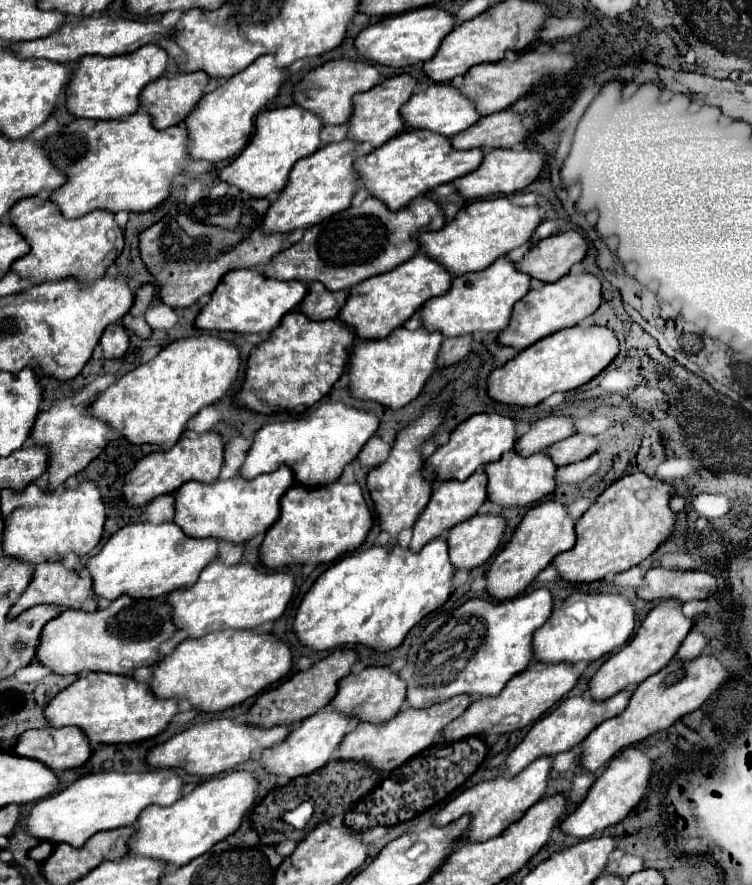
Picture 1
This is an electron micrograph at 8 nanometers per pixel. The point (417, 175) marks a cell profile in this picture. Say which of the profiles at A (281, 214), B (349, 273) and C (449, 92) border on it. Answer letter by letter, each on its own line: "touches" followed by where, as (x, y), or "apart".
A: touches (356, 172)
B: touches (398, 208)
C: touches (429, 130)

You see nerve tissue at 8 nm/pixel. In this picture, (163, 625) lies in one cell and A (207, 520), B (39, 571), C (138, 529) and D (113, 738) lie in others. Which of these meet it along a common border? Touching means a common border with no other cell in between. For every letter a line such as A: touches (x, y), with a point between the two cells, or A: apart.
A: apart
B: touches (78, 609)
C: touches (137, 598)
D: touches (104, 672)

